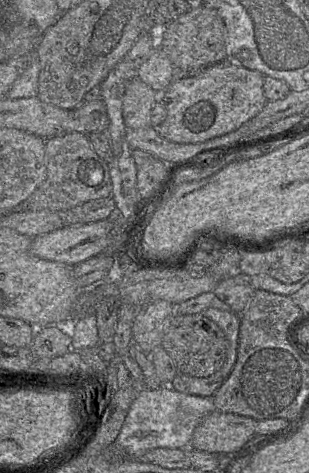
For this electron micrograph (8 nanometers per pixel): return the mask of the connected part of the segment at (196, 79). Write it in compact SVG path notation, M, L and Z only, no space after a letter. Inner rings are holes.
M227 59L209 65L192 74L179 74L161 94L167 110L166 119L157 129L160 136L180 144L203 143L238 129L243 123L256 116L268 101L264 95L264 75L256 70L237 66Z

